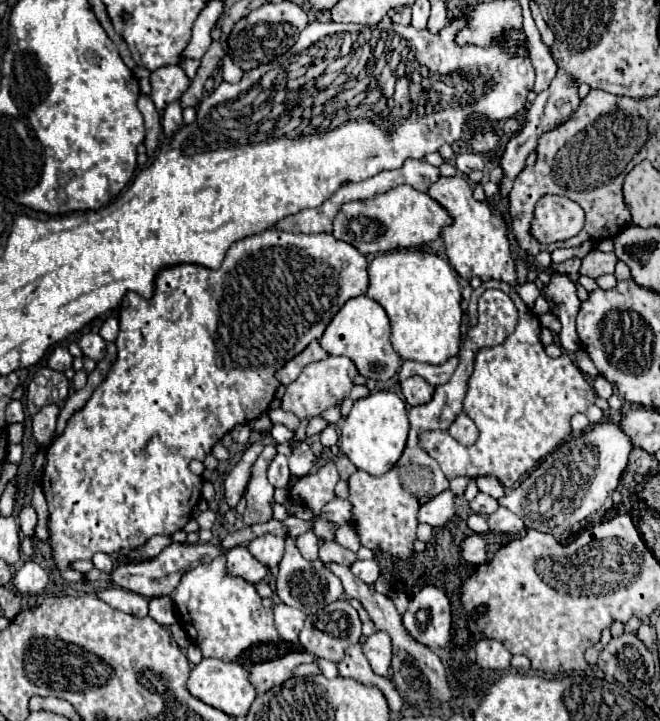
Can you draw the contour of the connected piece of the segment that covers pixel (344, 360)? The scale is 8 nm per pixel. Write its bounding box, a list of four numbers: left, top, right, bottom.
[282,357,356,437]

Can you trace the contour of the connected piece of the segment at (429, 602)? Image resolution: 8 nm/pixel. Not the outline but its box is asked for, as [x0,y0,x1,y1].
[402,587,452,649]

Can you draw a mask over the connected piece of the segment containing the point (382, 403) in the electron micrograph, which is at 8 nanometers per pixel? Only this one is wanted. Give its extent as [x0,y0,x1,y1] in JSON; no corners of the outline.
[338,391,408,475]

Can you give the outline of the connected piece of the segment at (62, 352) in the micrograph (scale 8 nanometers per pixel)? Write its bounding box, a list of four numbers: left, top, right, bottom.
[48,347,72,371]

